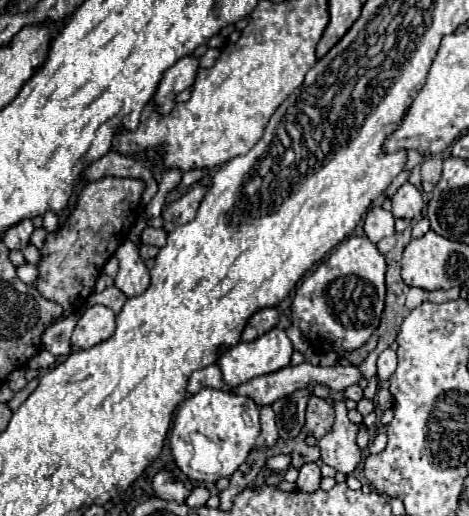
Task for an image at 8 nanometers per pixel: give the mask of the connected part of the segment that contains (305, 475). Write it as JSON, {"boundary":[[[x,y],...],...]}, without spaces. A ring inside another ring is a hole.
{"boundary":[[[315,462],[303,464],[299,468],[299,478],[297,478],[297,488],[303,492],[315,492],[319,490],[319,482],[321,482],[321,470]]]}

